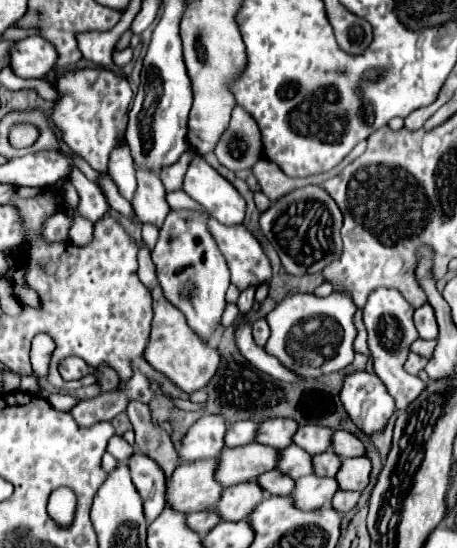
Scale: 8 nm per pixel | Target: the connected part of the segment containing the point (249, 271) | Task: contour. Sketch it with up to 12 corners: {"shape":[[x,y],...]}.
{"shape":[[208,218],[230,282],[268,284],[272,264],[244,224]]}

